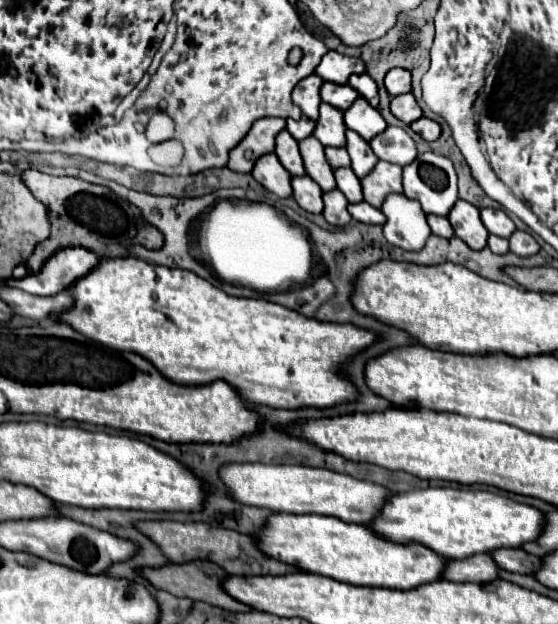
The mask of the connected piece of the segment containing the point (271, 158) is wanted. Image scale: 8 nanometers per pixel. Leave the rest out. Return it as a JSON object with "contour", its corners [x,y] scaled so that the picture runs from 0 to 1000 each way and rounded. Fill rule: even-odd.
{"contour":[[[489,244],[471,247],[457,260],[457,269],[453,269],[450,279],[468,298],[486,304],[500,317],[514,317],[514,314],[525,311],[525,304],[522,304],[522,279],[514,279],[514,272],[507,272],[507,263],[500,260],[500,253]]]}

